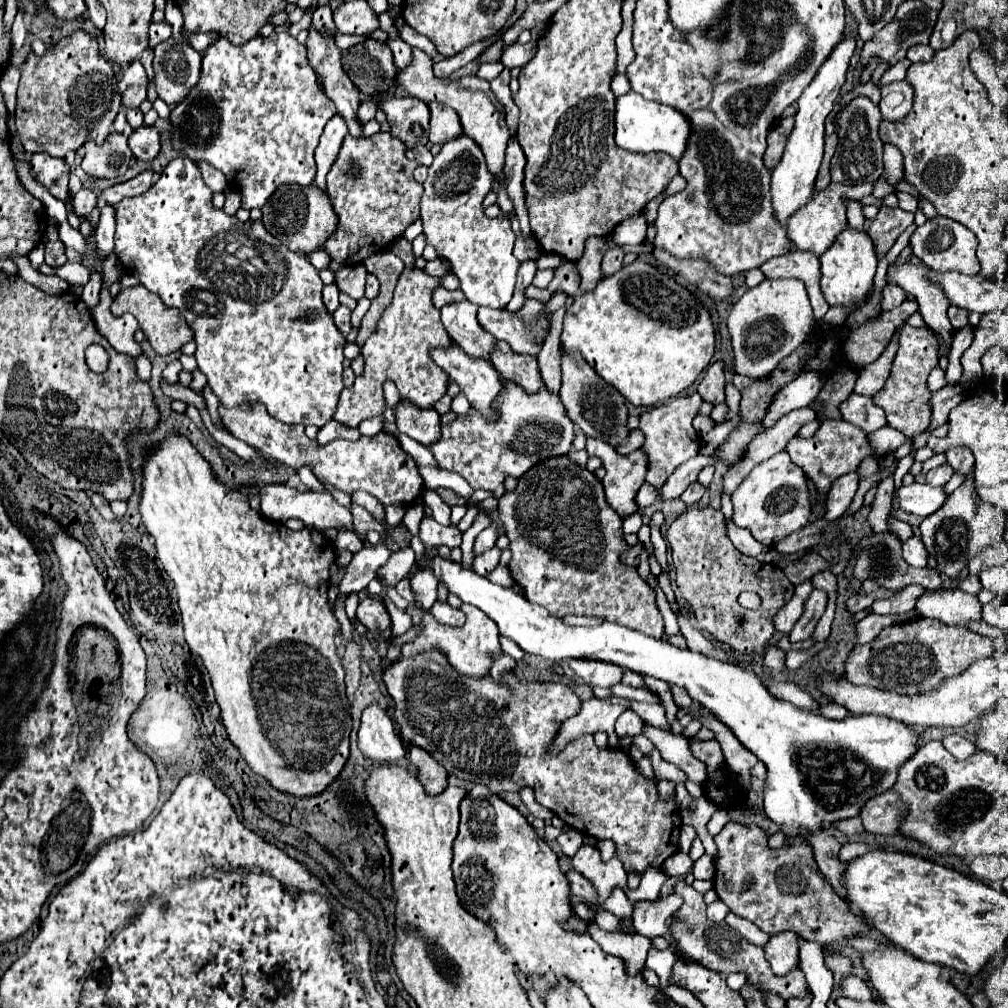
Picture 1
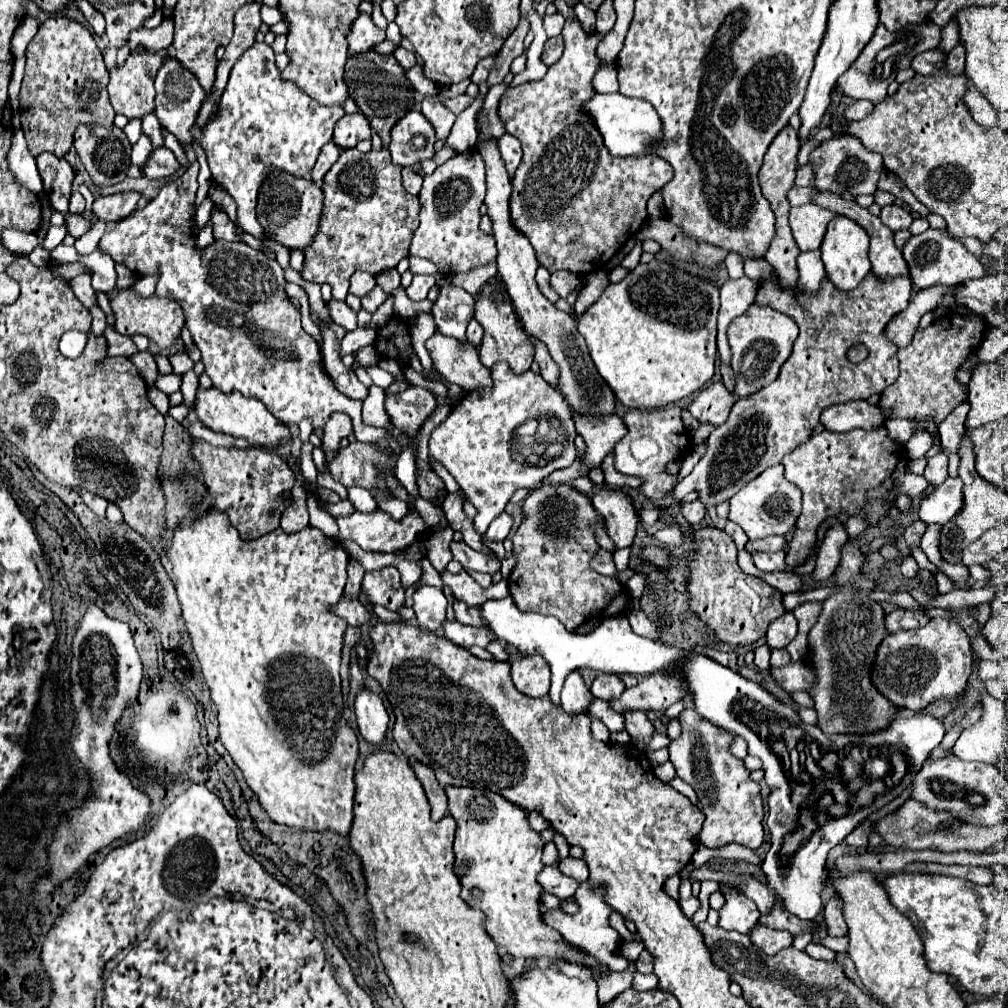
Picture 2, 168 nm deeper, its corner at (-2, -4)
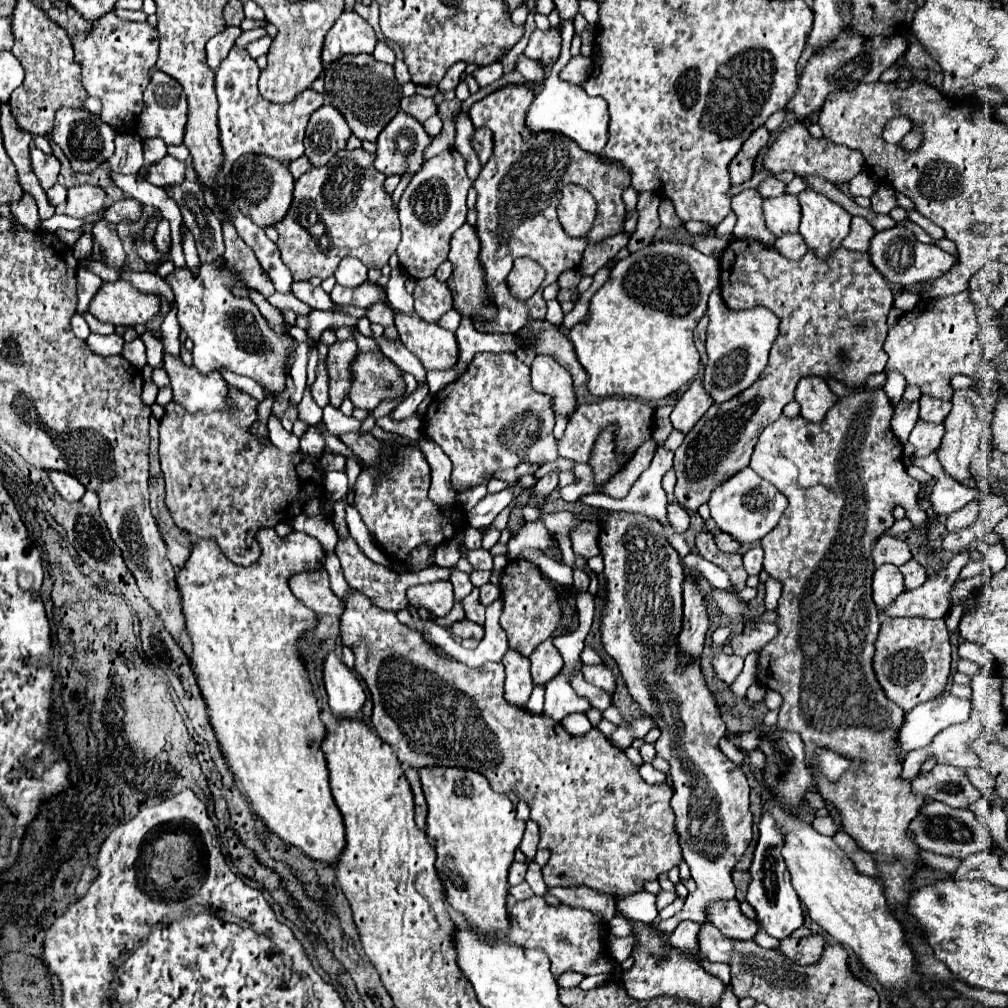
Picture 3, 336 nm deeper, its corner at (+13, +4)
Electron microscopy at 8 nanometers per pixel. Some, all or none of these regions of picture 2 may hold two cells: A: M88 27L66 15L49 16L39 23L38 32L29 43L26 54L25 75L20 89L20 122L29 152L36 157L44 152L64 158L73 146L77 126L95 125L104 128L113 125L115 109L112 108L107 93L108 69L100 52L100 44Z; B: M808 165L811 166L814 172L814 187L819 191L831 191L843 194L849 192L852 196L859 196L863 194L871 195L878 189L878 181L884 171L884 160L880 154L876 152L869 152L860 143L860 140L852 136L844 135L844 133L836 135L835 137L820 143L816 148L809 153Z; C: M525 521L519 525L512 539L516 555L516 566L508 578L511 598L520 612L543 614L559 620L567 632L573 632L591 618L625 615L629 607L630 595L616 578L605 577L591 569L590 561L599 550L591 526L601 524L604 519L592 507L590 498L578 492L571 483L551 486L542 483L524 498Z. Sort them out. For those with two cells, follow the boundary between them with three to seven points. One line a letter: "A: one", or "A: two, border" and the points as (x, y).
A: one
B: one
C: one

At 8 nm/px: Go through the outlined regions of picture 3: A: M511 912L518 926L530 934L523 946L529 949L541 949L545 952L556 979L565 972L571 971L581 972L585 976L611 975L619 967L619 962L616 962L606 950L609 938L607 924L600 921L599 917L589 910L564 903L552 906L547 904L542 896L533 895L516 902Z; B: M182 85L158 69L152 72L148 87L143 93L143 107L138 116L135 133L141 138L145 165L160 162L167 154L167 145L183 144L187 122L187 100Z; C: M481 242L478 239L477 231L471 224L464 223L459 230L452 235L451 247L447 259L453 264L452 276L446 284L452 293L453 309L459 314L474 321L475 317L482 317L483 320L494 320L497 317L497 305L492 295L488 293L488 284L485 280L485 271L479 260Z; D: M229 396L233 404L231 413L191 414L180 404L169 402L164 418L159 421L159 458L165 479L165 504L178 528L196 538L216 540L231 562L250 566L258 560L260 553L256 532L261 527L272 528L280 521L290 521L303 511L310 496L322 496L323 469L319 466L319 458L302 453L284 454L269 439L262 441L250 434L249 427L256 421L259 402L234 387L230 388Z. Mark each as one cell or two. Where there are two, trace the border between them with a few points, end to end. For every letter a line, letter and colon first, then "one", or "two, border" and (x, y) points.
A: one
B: two, border (141, 139), (143, 137), (156, 136), (166, 145)
C: one
D: one

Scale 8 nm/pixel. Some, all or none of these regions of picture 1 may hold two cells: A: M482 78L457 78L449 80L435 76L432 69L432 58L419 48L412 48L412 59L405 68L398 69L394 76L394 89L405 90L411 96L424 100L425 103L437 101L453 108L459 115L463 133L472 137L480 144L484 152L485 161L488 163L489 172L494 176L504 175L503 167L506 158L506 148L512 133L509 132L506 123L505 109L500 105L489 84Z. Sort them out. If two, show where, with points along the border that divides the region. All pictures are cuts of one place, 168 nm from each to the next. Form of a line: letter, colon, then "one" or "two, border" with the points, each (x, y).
A: one

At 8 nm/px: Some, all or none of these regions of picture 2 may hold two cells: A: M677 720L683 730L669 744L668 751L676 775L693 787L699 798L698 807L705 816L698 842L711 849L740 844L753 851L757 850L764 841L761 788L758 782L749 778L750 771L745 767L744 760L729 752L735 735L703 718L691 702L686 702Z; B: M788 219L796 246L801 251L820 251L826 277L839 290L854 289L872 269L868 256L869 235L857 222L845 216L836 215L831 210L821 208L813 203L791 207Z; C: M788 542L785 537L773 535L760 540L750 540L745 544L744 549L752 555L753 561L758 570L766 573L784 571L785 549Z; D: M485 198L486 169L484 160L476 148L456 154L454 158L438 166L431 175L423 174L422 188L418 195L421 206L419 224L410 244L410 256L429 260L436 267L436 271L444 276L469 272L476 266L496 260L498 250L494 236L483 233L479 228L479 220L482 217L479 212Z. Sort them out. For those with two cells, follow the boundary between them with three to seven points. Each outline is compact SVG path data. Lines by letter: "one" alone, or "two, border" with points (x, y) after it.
A: one
B: two, border (835, 214), (825, 226), (819, 249)
C: two, border (784, 550), (780, 549), (772, 552), (756, 551), (752, 555)
D: one

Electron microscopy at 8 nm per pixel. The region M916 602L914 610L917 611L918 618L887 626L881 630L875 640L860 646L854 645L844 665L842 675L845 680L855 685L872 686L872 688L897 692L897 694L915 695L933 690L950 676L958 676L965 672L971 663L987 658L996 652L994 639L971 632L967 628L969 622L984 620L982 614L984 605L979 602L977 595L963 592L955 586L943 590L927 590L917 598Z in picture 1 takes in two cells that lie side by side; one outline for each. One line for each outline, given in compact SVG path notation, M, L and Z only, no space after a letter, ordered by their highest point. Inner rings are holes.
M958 586L927 590L916 602L914 610L920 617L939 620L953 627L967 628L969 622L984 620L984 605L977 595L963 592Z
M918 616L914 620L883 628L875 640L867 644L854 645L842 675L851 684L915 695L933 690L943 680L958 676L965 672L971 663L987 658L995 652L994 639L989 636Z

